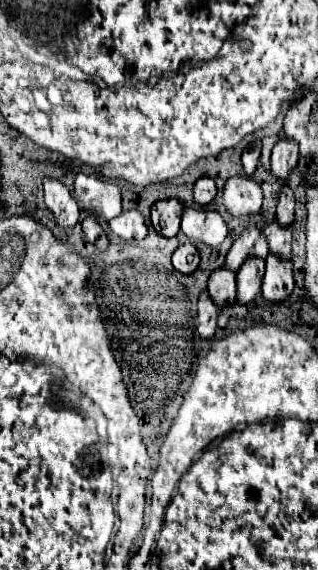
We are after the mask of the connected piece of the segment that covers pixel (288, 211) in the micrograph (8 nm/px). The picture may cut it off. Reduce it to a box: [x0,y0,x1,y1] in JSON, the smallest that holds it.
[277,185,295,227]

